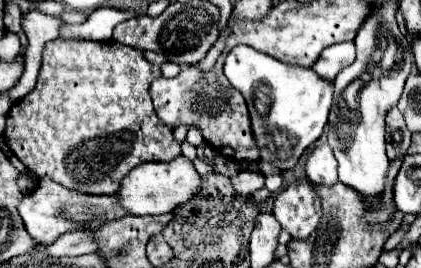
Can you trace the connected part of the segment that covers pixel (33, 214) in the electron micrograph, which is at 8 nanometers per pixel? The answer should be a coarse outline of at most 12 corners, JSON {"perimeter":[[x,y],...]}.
{"perimeter":[[40,178],[18,206],[36,242],[98,230],[128,212]]}

